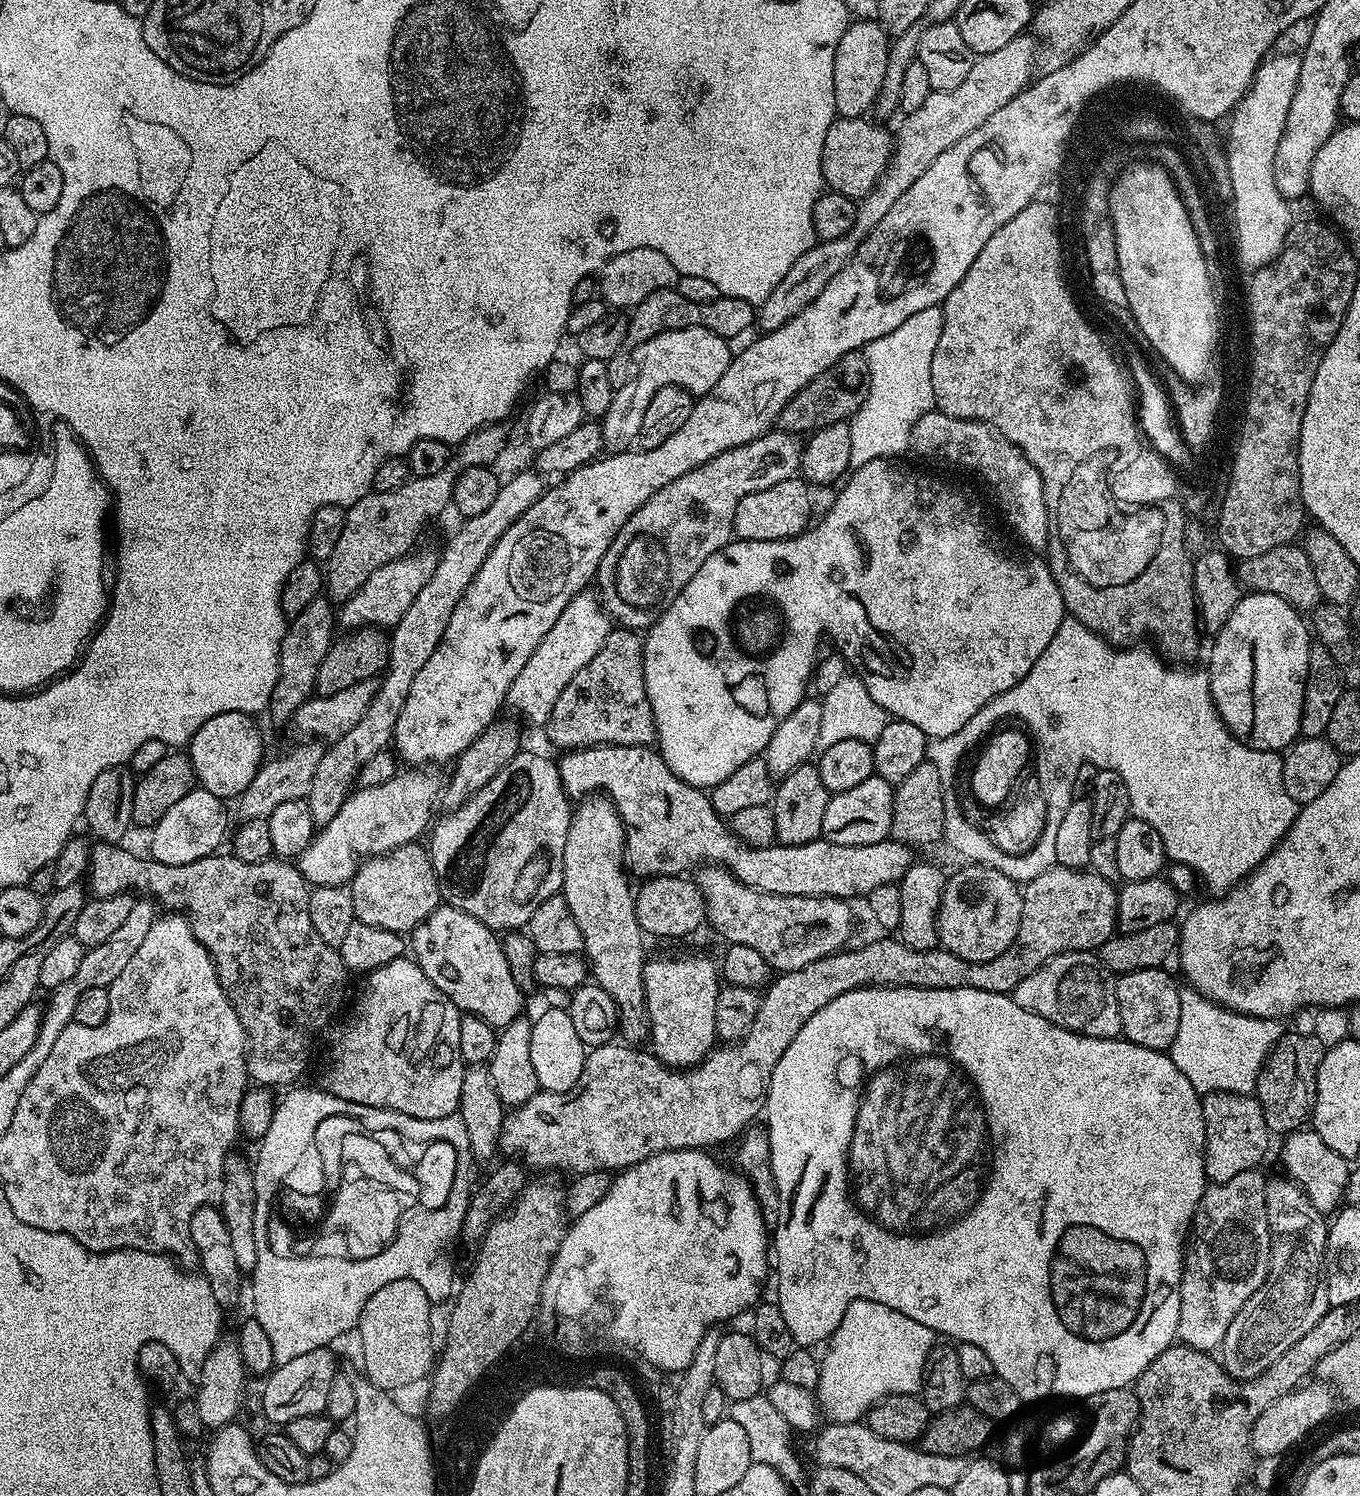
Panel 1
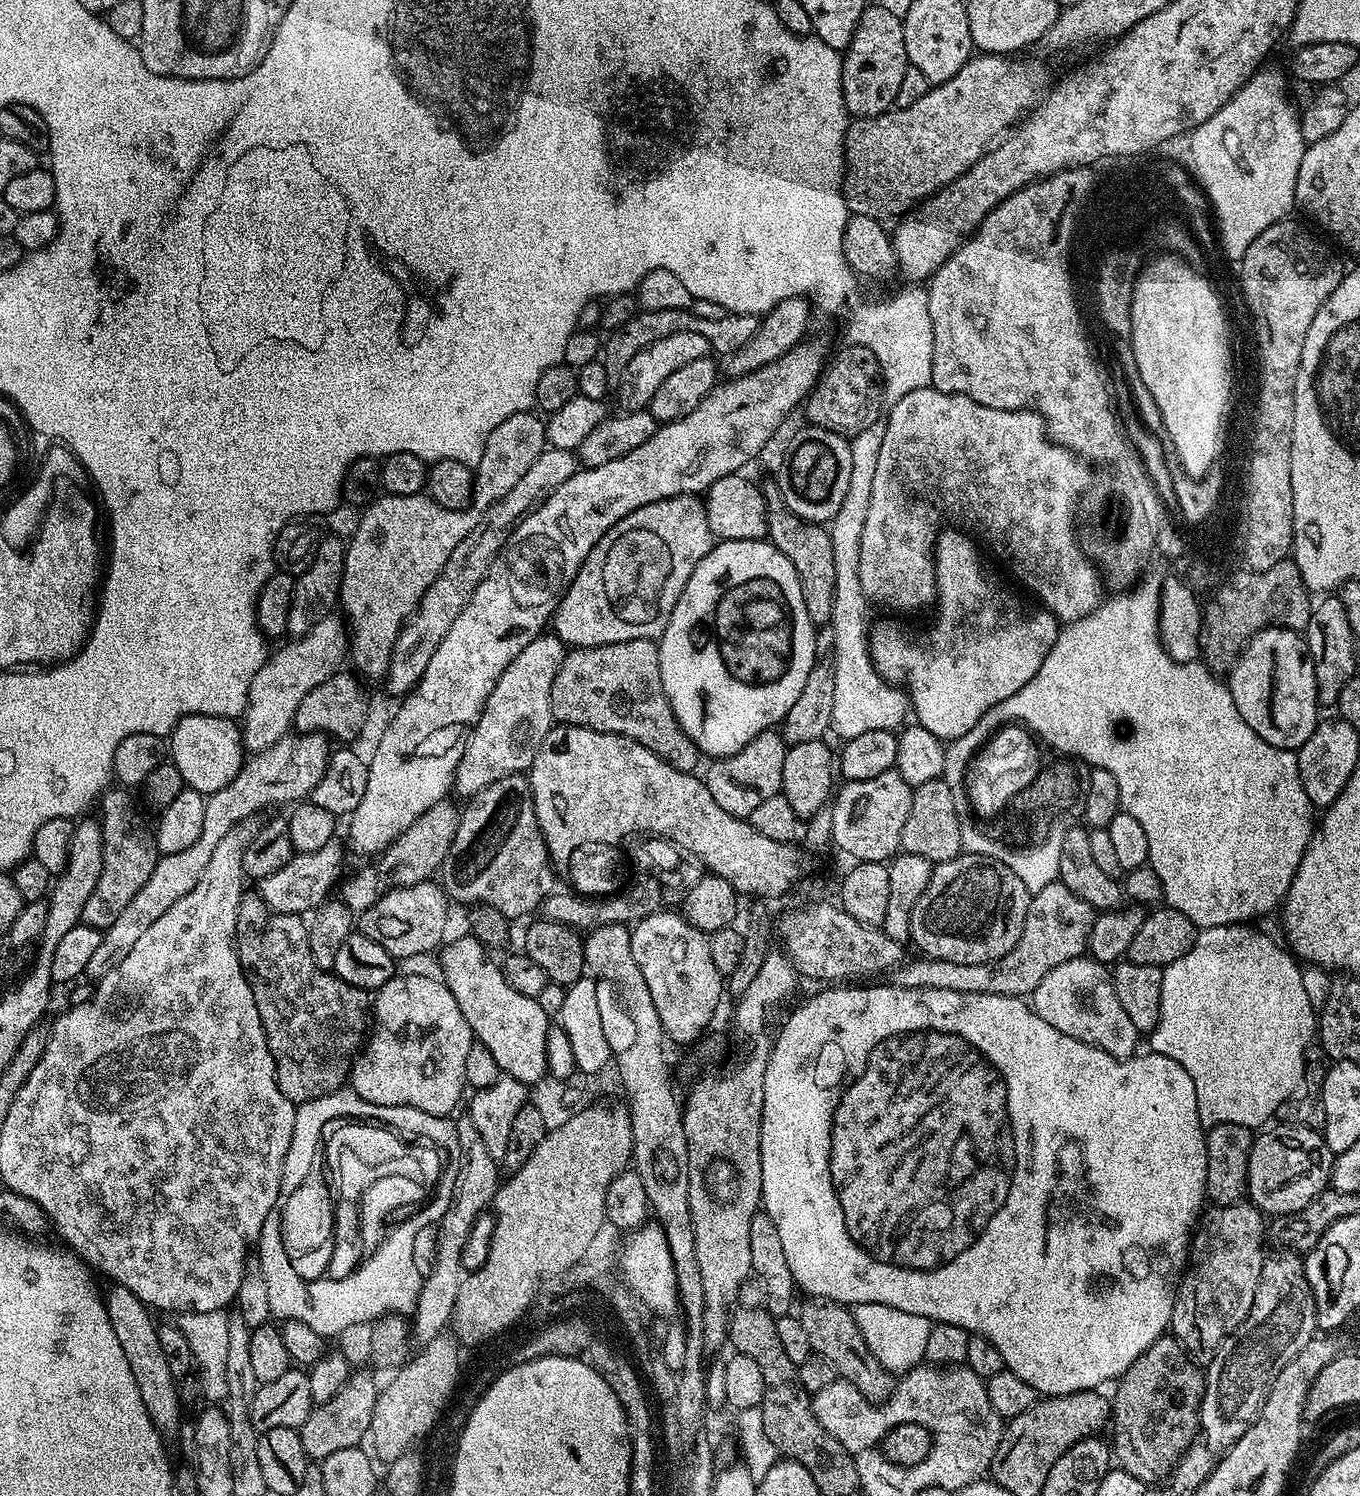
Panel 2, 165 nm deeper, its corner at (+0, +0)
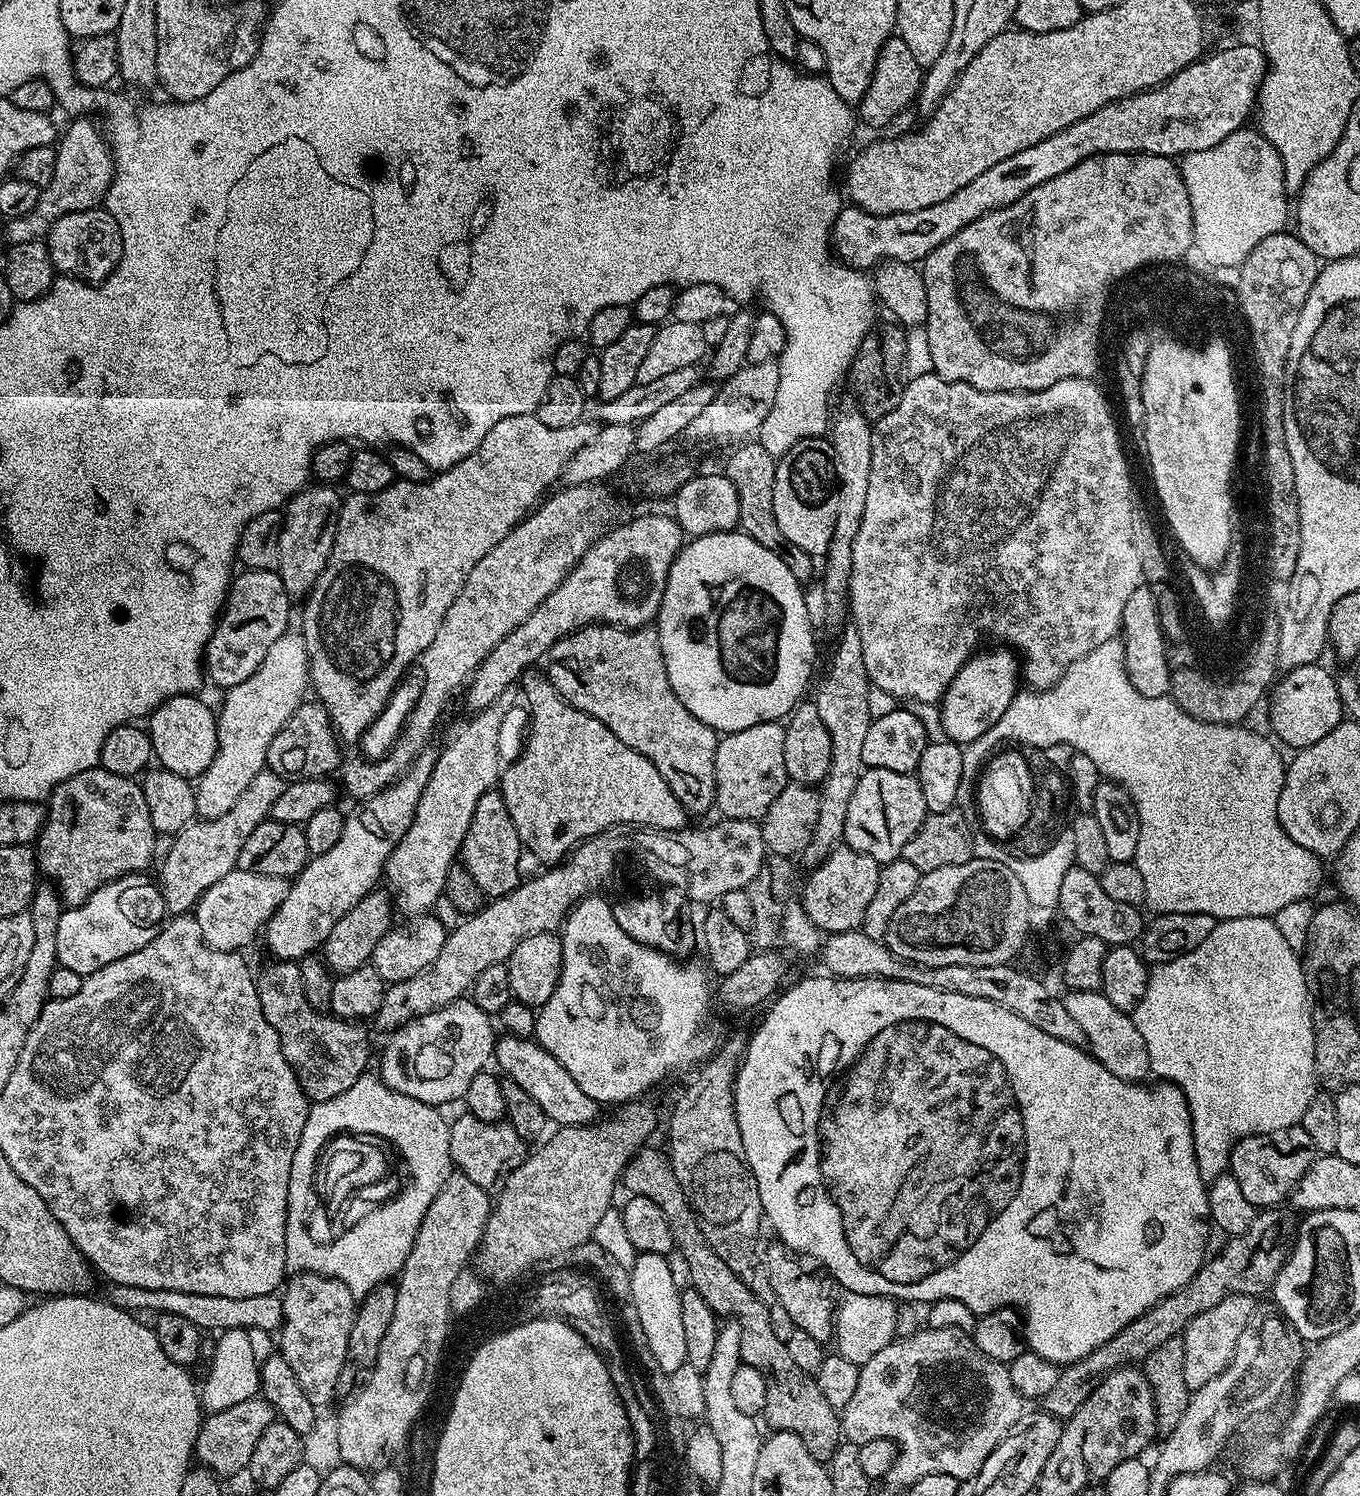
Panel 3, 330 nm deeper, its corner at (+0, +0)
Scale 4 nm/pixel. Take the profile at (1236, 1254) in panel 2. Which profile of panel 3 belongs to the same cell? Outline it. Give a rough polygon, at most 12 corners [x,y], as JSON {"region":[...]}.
{"region":[[1228,1294],[1185,1326],[1182,1374],[1206,1386],[1234,1358],[1257,1315],[1253,1297]]}

